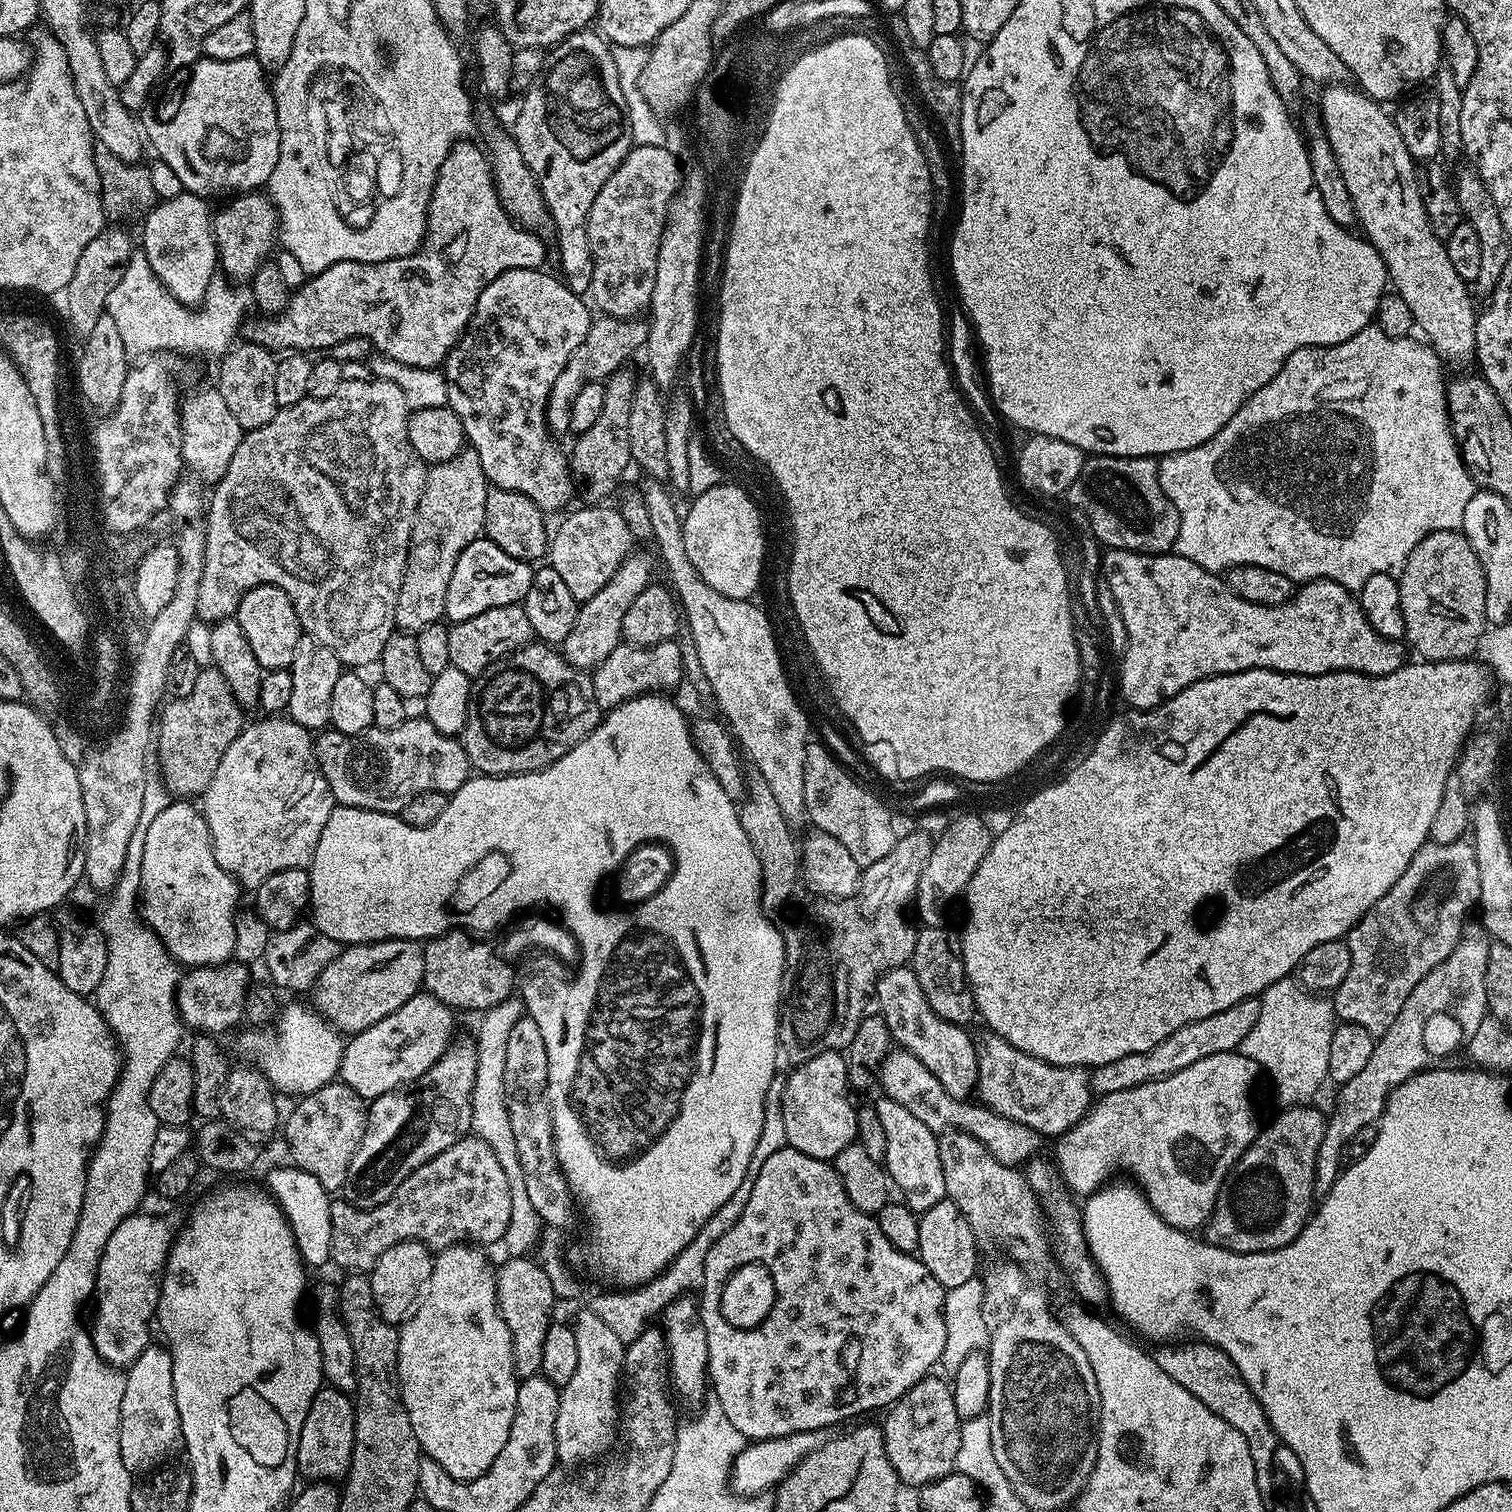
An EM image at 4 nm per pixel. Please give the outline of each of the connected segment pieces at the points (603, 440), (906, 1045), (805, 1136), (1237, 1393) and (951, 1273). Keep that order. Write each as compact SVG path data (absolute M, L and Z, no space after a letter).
M625 366L610 374L603 381L606 399L602 401L598 422L590 426L590 430L579 433L575 437L576 445L570 448L570 467L573 481L589 496L589 501L604 502L608 495L620 484L624 471L633 463L630 450L629 421L631 399L634 398L637 374Z
M901 966L885 972L876 981L874 1004L886 1020L891 1039L914 1058L920 1059L922 1065L942 1082L948 1094L967 1101L977 1091L980 1082L978 1058L976 1044L968 1037L969 1029L946 1022L946 1018L938 1018L938 1014L930 1010L930 1002L926 1002L926 994L922 994L922 986L918 986L918 978L914 978L911 967Z
M839 1051L823 1052L791 1070L792 1073L787 1073L782 1094L782 1126L786 1126L787 1147L810 1154L810 1158L835 1161L846 1146L858 1140L858 1108L848 1097L846 1059Z
M1203 1342L1192 1343L1196 1344L1173 1343L1171 1346L1157 1347L1160 1349L1154 1352L1154 1359L1163 1372L1170 1374L1170 1378L1178 1382L1178 1386L1190 1390L1190 1394L1194 1394L1194 1398L1198 1398L1202 1406L1218 1414L1218 1418L1230 1422L1230 1426L1234 1426L1234 1430L1238 1430L1246 1438L1250 1446L1250 1458L1254 1462L1258 1490L1265 1498L1271 1497L1271 1492L1276 1488L1278 1441L1274 1426L1270 1426L1270 1418L1266 1418L1266 1410L1262 1410L1258 1398L1254 1398L1250 1386L1246 1386L1246 1378L1238 1374L1238 1366L1234 1366L1234 1362L1221 1348Z
M950 1199L939 1200L930 1210L919 1213L918 1226L918 1255L920 1261L938 1278L944 1289L962 1286L962 1282L970 1282L970 1278L977 1275L976 1269L976 1243L978 1237L975 1230L966 1222L962 1210L954 1206Z

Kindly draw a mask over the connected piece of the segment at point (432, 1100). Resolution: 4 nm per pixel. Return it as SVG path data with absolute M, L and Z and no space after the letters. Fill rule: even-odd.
M471 1039L453 1043L448 1051L444 1053L444 1057L434 1066L430 1066L430 1070L426 1074L419 1076L414 1082L403 1084L401 1088L395 1088L392 1092L387 1092L379 1096L377 1100L368 1104L368 1121L366 1122L366 1130L362 1134L362 1142L358 1146L358 1150L354 1154L354 1158L350 1162L350 1170L348 1177L342 1189L343 1199L347 1203L353 1204L355 1208L373 1208L382 1202L386 1202L394 1194L394 1190L398 1190L398 1186L402 1186L402 1182L406 1182L406 1178L410 1178L410 1174L414 1170L418 1170L418 1166L422 1166L426 1162L430 1162L430 1158L434 1158L434 1154L442 1154L442 1150L446 1150L446 1146L454 1146L454 1142L458 1142L463 1136L472 1132L472 1095L474 1094L474 1078L478 1070L478 1058L476 1057L476 1045Z

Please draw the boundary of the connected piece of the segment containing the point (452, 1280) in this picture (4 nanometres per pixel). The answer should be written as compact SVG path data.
M467 1242L439 1249L422 1299L398 1328L400 1393L406 1414L410 1414L410 1426L414 1426L414 1438L418 1438L421 1453L438 1462L455 1480L473 1480L494 1466L494 1458L502 1454L502 1446L510 1438L518 1406L520 1380L514 1366L512 1335L496 1301L496 1268L484 1252L483 1247Z

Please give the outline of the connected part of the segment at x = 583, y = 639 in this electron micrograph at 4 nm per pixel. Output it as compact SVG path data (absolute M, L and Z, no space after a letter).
M633 551L614 570L614 578L594 594L594 598L583 601L577 607L576 617L574 618L574 630L566 634L562 645L562 655L564 659L569 660L576 668L591 670L597 668L619 644L622 643L624 631L622 630L622 618L626 618L626 610L630 610L634 598L642 594L649 584L653 583L652 560L644 552Z

